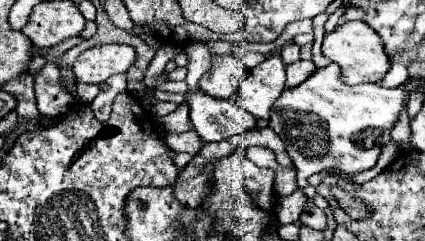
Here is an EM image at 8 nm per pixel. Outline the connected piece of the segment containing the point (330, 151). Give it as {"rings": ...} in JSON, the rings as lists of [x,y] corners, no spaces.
{"rings":[[[335,63],[313,71],[299,87],[285,89],[283,95],[271,107],[269,127],[283,139],[285,149],[297,171],[297,185],[303,189],[307,177],[341,169],[345,173],[357,173],[371,169],[377,163],[381,147],[391,139],[391,129],[409,101],[405,87],[383,89],[377,83],[345,85],[339,79],[339,67]]]}

